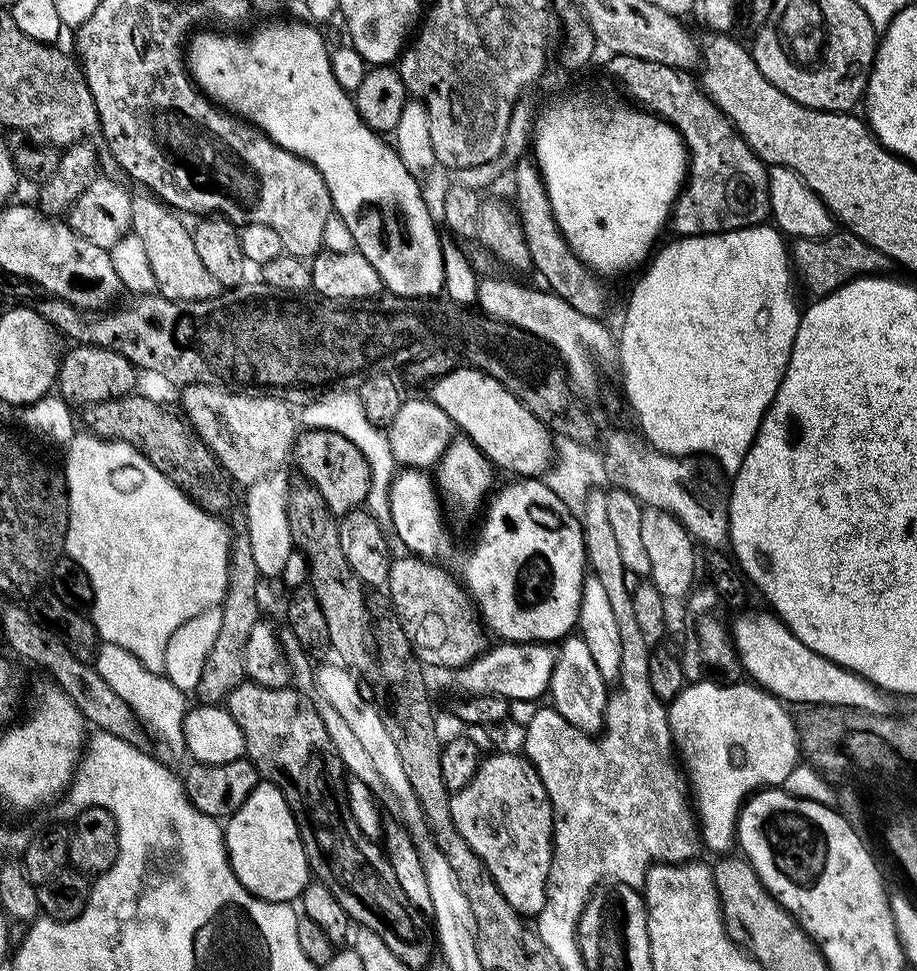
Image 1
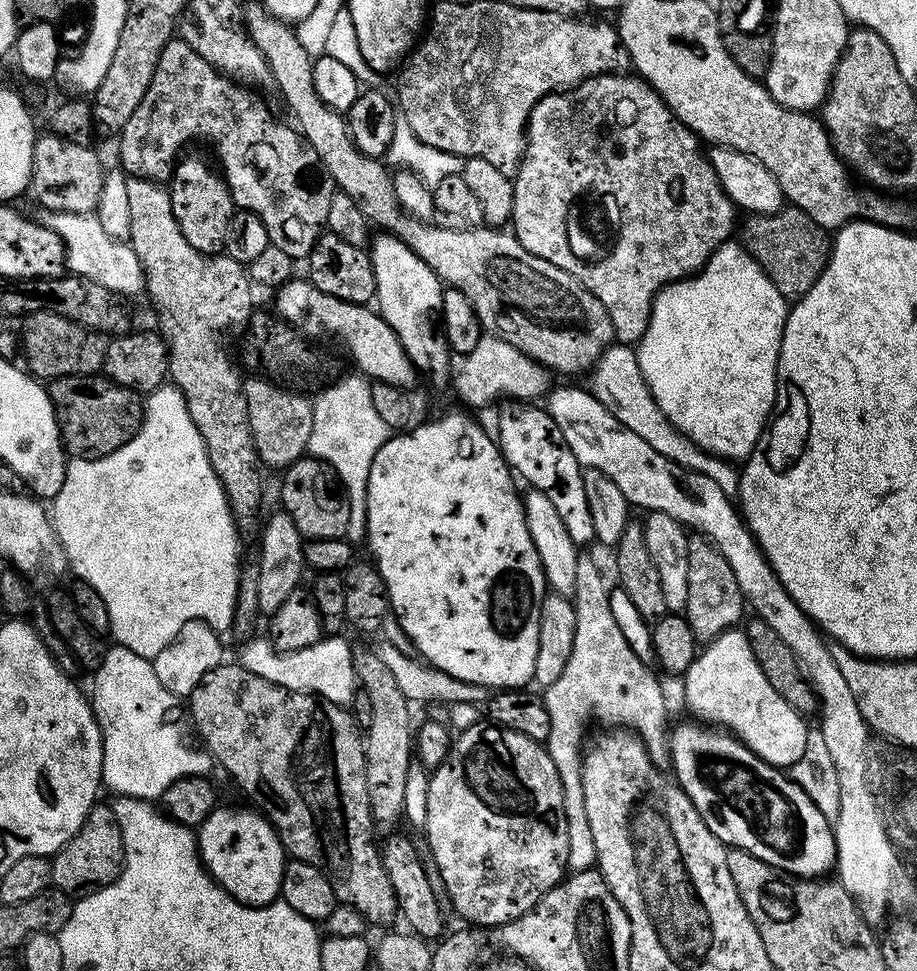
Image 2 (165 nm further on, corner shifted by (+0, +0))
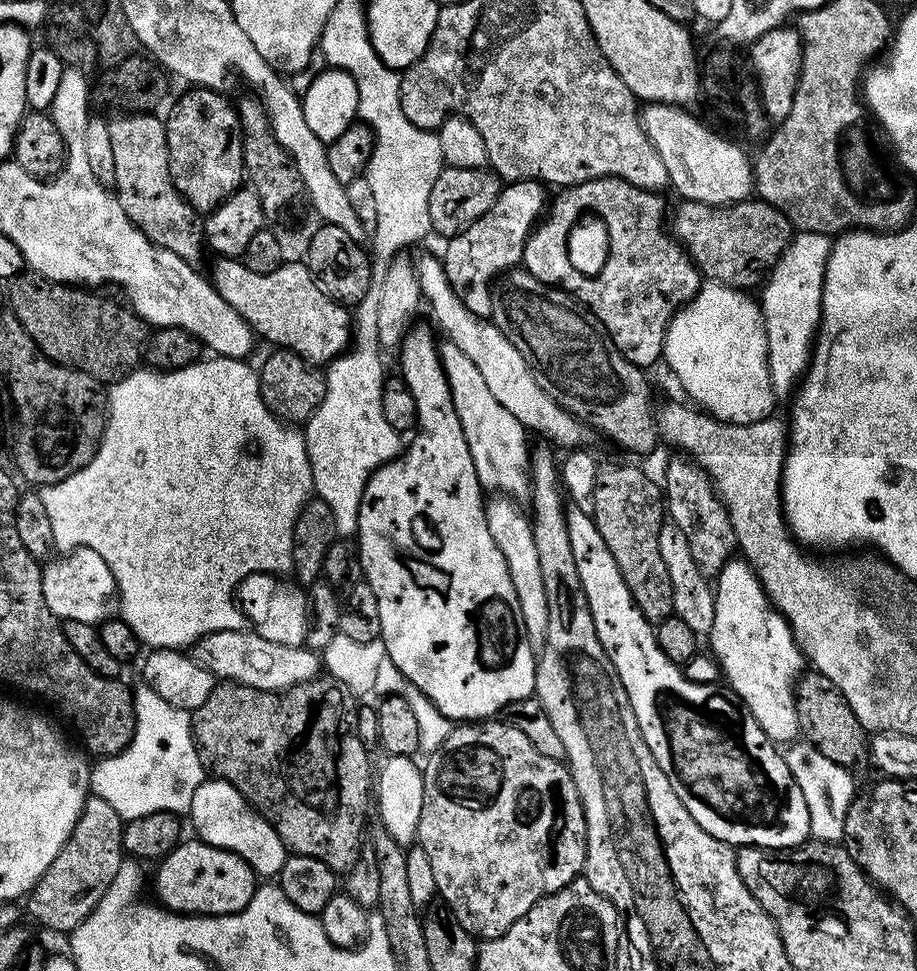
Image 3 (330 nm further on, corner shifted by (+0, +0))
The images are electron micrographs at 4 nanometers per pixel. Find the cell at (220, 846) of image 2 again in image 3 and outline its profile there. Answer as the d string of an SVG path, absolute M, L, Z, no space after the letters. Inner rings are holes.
M198 838L191 839L177 844L155 865L155 899L169 912L182 912L185 916L225 916L241 912L256 893L256 872L238 854L210 846Z

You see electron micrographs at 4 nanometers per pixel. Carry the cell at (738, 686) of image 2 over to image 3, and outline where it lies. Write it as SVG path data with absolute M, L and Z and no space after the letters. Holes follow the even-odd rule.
M733 558L720 569L719 576L714 580L716 601L714 602L714 626L710 633L712 640L711 655L719 671L740 701L748 707L750 714L762 726L762 730L774 742L792 742L797 739L800 727L796 713L796 693L794 685L798 677L805 671L806 661L796 640L792 636L790 626L784 621L784 615L772 606L756 572L743 558Z

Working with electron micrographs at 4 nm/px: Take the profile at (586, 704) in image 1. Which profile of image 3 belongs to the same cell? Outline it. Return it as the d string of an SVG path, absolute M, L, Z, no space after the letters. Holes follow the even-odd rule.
M496 494L485 503L484 513L490 526L490 536L498 542L506 566L510 570L510 580L518 594L518 606L522 610L522 622L526 626L526 638L534 650L543 648L546 630L550 626L550 606L546 600L546 585L542 582L542 565L538 562L538 546L534 546L532 521L519 503L511 496Z

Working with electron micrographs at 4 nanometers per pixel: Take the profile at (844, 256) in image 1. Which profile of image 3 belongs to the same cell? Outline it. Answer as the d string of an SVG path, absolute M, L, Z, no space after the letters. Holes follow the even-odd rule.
M749 198L736 204L707 204L681 199L679 203L676 213L670 216L671 231L688 251L701 277L709 281L741 290L755 289L788 248L789 222L765 200Z

